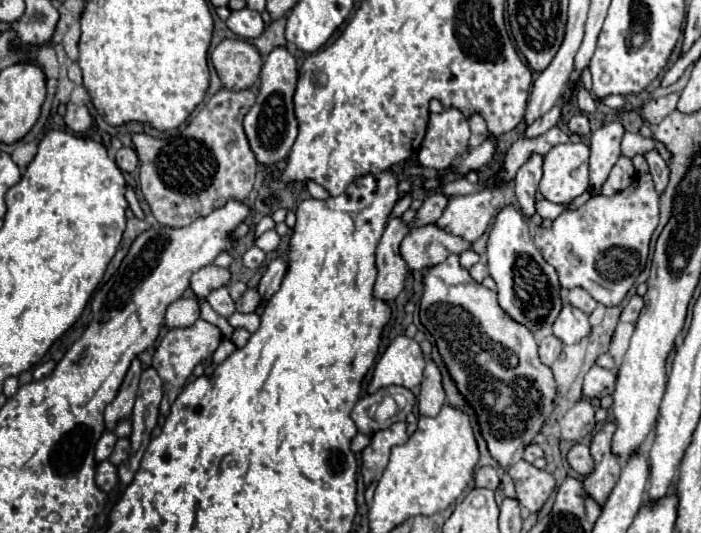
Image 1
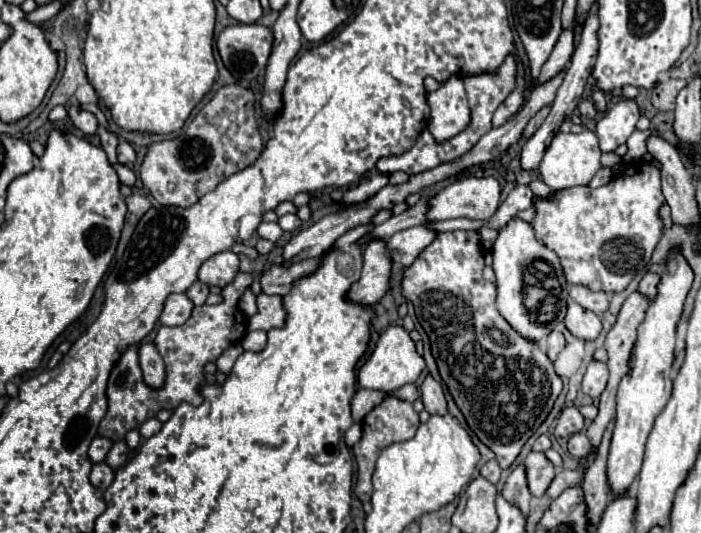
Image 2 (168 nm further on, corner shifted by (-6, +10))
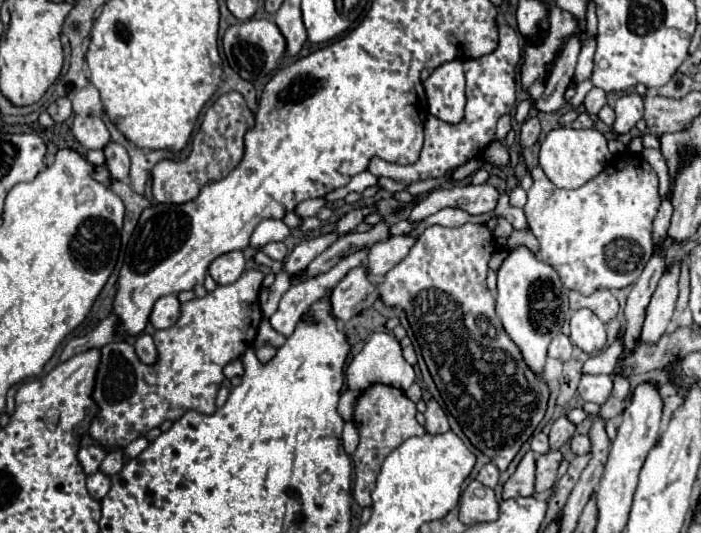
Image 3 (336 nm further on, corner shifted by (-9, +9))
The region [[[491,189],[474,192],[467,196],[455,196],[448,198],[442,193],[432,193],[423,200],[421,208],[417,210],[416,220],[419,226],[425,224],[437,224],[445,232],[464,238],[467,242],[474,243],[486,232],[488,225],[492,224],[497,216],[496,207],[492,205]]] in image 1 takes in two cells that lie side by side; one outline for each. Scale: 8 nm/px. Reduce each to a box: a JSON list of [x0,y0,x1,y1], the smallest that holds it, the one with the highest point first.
[[435,189,497,243],[416,192,449,226]]

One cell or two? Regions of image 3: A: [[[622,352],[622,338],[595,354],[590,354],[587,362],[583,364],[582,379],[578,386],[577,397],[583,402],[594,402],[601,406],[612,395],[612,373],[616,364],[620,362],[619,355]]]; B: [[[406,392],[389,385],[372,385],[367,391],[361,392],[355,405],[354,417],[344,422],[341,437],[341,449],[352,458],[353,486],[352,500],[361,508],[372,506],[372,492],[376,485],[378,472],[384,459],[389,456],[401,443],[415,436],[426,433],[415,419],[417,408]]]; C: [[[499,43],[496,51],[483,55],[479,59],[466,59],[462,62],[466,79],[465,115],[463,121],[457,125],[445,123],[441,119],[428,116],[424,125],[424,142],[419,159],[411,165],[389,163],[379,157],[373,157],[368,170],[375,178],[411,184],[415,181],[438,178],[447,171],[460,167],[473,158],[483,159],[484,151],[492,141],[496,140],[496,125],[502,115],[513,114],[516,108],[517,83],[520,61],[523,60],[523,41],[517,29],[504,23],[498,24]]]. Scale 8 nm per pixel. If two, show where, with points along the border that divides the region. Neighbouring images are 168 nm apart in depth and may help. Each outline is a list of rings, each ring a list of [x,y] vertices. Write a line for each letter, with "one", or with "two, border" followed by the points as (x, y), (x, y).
A: two, border (583, 374), (606, 373), (611, 375)
B: two, border (352, 420), (359, 438), (356, 449), (351, 456)
C: one

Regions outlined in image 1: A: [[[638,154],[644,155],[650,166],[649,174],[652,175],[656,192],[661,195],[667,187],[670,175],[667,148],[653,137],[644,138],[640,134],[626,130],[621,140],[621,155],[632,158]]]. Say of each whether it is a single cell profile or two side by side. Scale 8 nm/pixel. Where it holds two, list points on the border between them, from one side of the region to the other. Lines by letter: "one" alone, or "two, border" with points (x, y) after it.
A: two, border (642, 154), (655, 147), (667, 162)

